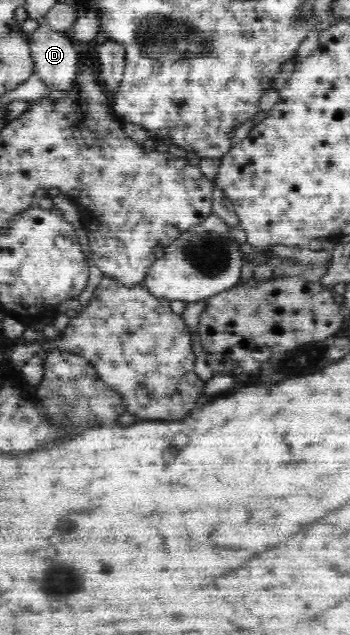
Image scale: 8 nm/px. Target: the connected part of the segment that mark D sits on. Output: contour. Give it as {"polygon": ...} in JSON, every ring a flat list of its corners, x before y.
{"polygon":[[40,25,30,36,34,71,50,89,69,89,77,77,79,49,69,32,59,33]]}

